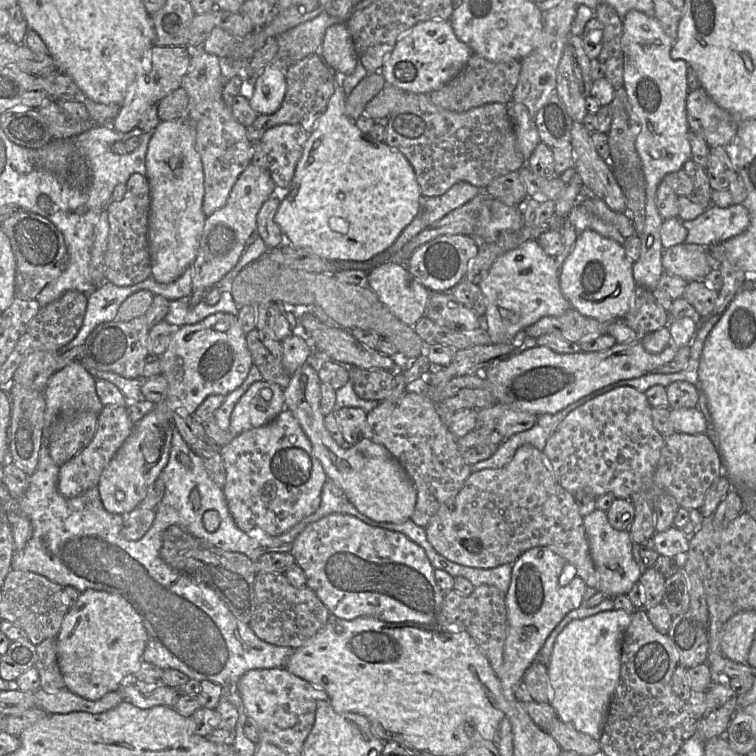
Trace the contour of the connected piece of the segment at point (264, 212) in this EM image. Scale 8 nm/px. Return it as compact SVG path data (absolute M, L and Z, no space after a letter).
M278 191L263 203L257 214L257 233L269 250L286 242L283 232L275 222L275 214L282 200L282 195L277 195Z

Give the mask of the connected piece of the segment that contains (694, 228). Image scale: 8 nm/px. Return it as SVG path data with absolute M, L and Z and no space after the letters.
M742 204L728 208L710 205L698 218L682 221L688 231L684 243L716 245L744 233L749 223L749 212Z

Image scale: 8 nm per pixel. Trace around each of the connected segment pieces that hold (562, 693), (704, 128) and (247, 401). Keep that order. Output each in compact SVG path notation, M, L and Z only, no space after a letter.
M613 609L571 621L558 635L548 666L551 706L558 718L600 741L620 678L622 642L632 614Z
M703 89L690 90L686 101L690 130L698 133L711 147L726 147L737 140L737 117L721 108Z
M254 382L235 405L229 431L239 435L273 421L285 408L284 389L273 382Z

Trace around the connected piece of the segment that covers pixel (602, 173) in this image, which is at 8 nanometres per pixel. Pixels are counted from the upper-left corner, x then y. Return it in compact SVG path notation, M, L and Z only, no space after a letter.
M573 122L571 145L575 155L574 168L583 182L575 204L580 204L587 198L599 198L613 211L625 213L626 197L613 175L609 162L600 157L590 132L581 122Z

